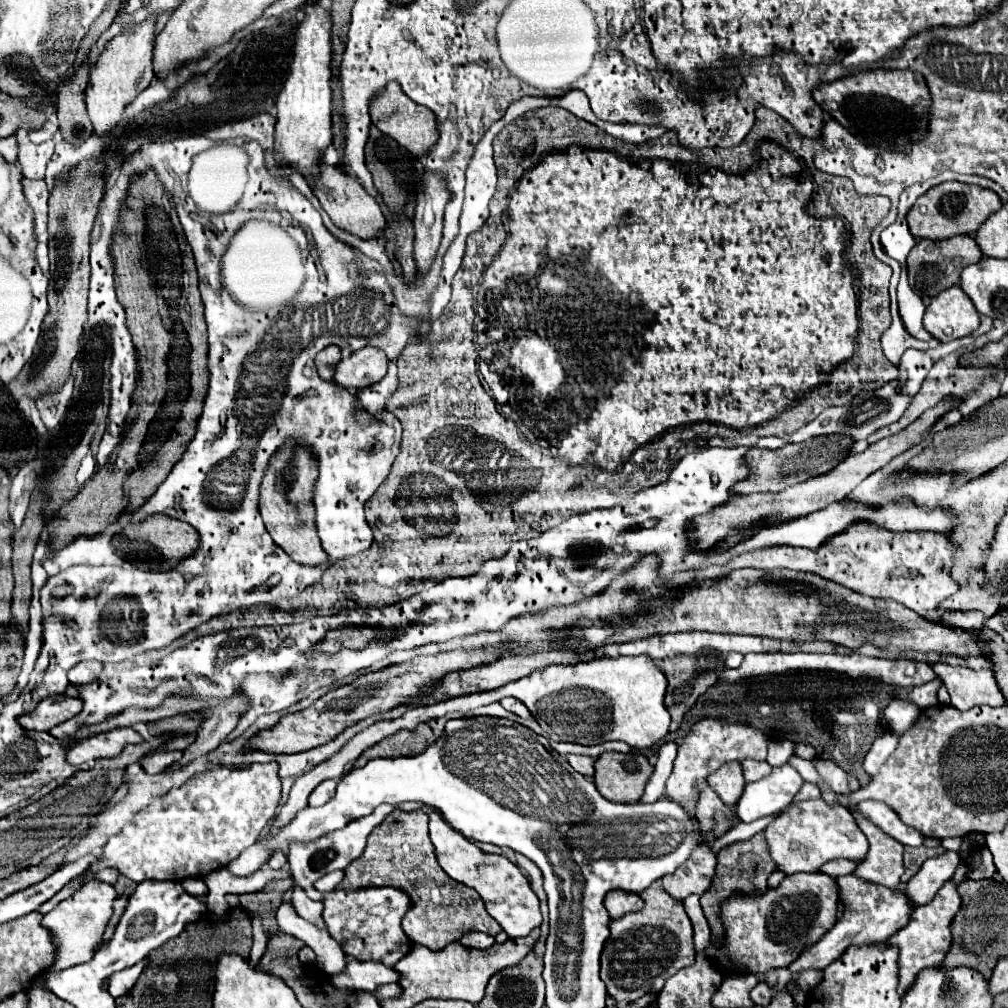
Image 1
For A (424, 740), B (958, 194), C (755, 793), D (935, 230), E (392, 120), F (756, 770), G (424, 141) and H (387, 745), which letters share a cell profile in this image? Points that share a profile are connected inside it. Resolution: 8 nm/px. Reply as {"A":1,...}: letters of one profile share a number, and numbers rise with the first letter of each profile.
{"A":1,"B":2,"C":3,"D":2,"E":4,"F":5,"G":4,"H":1}

